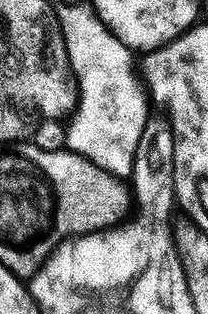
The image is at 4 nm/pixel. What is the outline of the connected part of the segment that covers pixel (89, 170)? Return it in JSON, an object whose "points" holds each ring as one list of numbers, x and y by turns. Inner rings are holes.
{"points":[[46,149,42,155,38,155,38,167,42,167,42,171,46,171,50,179,54,179,54,187,58,187,58,231,70,231,70,227,74,227,74,231,80,231,83,235,97,235,125,224,131,218,132,191,119,176,103,171,102,168,67,149],[70,195,74,195,74,203,66,203]]}

